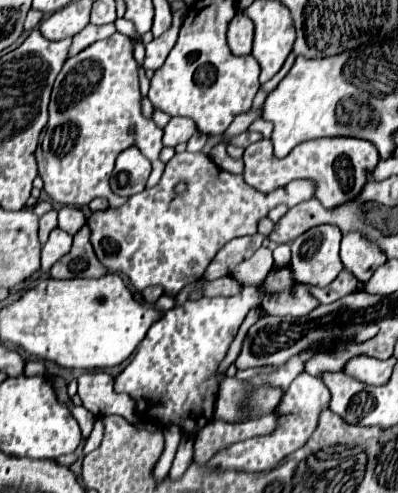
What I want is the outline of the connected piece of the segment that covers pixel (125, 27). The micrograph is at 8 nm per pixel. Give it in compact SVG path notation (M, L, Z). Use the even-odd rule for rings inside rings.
M116 19L116 31L120 31L122 35L126 35L126 37L130 37L132 41L140 41L142 37L134 31L134 25L130 23L130 21L126 21L126 19Z

